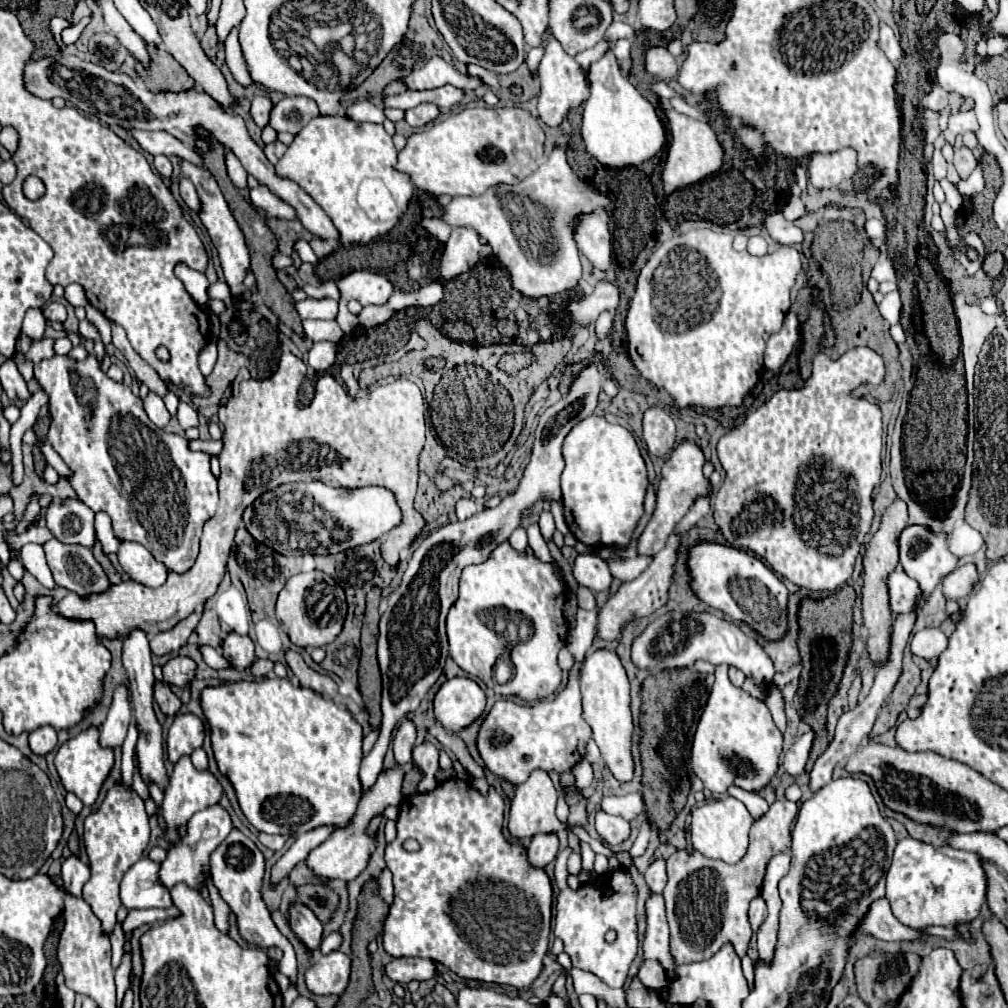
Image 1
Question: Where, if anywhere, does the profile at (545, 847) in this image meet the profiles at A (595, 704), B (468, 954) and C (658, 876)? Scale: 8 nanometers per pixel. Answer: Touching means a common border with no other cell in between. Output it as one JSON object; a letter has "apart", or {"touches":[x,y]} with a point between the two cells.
{"A":"apart","B":{"touches":[529,863]},"C":"apart"}

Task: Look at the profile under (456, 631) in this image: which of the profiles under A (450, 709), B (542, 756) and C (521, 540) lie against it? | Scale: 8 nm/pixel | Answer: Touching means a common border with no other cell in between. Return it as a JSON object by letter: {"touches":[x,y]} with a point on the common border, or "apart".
{"A":{"touches":[478,681]},"B":{"touches":[539,699]},"C":{"touches":[516,550]}}

